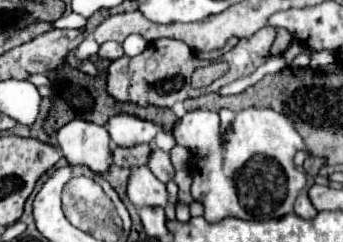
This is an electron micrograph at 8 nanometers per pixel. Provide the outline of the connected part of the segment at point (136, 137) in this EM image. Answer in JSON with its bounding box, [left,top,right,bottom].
[106,114,158,146]

